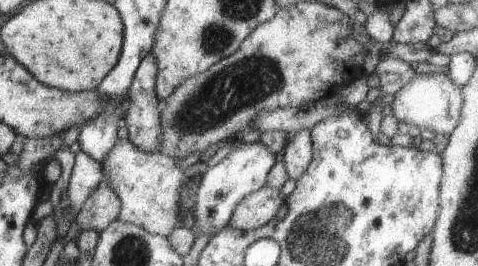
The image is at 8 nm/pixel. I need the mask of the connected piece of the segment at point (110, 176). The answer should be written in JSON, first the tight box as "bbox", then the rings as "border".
{"bbox":[101,139,187,238],"border":[[[127,139],[118,140],[101,165],[105,177],[120,199],[119,220],[141,226],[147,233],[164,238],[168,238],[175,228],[181,226],[183,214],[179,203],[187,176],[174,157],[141,151]]]}

